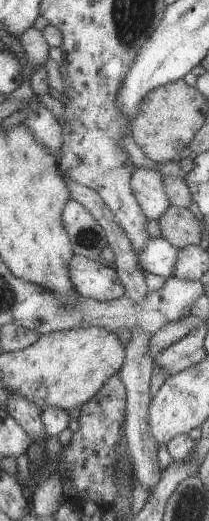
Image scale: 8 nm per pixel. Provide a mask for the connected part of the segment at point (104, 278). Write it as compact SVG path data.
M73 254L67 263L71 285L81 298L97 302L111 302L123 296L125 291L115 269L99 261Z

